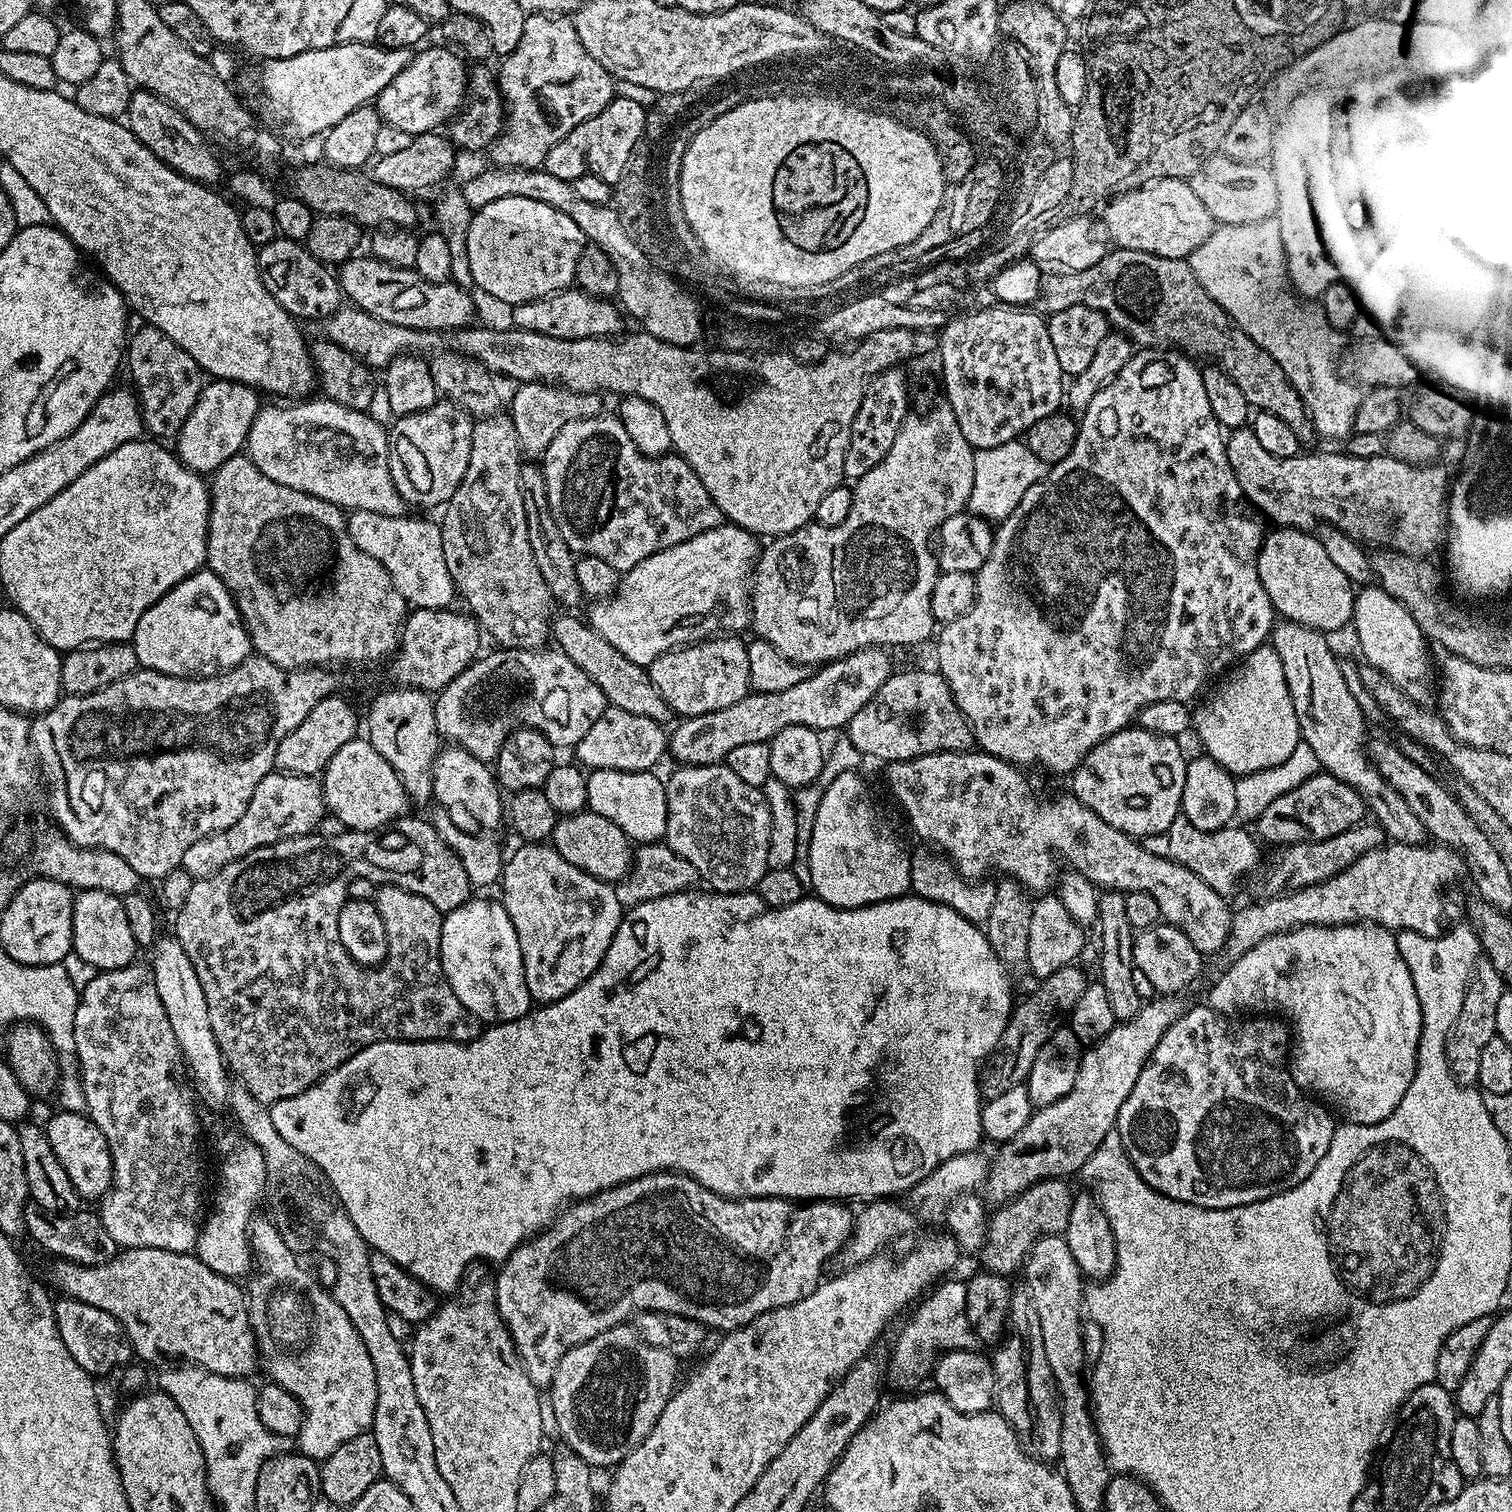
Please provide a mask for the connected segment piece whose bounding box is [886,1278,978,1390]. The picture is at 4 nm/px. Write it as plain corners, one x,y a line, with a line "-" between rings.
950,1279
937,1283
915,1305
917,1308
912,1321
897,1334
892,1344
892,1353
888,1356
888,1364
886,1360
886,1380
889,1385
892,1383
896,1388
908,1388
904,1390
919,1389
919,1384
927,1376
929,1379
933,1375
937,1360
945,1352
963,1352
977,1347
976,1331
968,1318
966,1283
963,1279

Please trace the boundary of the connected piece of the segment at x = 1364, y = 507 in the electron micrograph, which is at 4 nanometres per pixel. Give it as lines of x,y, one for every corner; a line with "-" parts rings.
1248,426
1235,429
1227,437
1226,449
1230,470
1234,470
1234,478
1238,478
1238,486
1242,486
1245,500
1252,503
1252,507
1261,517
1269,516
1273,525
1300,528
1300,500
1304,504
1312,500
1313,510
1324,519
1325,525
1342,530
1357,542
1369,540
1376,544
1372,546
1380,550
1428,558
1436,547
1441,547
1445,539
1450,476
1440,468
1432,468
1436,466
1407,464
1387,454
1367,458
1340,454
1333,464
1328,456
1304,456
1305,454
1283,460
1262,450
1255,431

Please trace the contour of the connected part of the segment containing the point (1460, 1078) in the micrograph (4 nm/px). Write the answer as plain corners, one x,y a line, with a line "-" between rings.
1487,958
1477,959
1475,968
1472,969
1468,983
1464,989
1462,998
1462,1010
1458,1010
1458,1018
1448,1035
1446,1042
1446,1058
1448,1065
1452,1067
1452,1076
1460,1084
1469,1086
1476,1084
1478,1078
1478,1065
1482,1058
1482,1049
1490,1038
1496,1036
1494,1018
1496,1016
1498,1002
1506,990
1506,981
1498,970

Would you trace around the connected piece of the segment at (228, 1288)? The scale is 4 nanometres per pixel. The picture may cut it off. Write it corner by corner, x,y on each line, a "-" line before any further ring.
126,1248
117,1251
115,1256
111,1256
106,1262
101,1264
75,1264
69,1260
59,1258
51,1261
52,1269
48,1272
47,1283
60,1291
61,1297
77,1300
83,1304
94,1306
98,1310
106,1310
106,1314
110,1314
116,1321
124,1327
124,1332
128,1335
128,1341
132,1343
132,1351
145,1365
151,1366
156,1370
163,1369
165,1366
195,1366
204,1368
208,1372
213,1372
219,1376
231,1376
233,1378
251,1377
252,1359
255,1361
258,1356
256,1346
256,1336
252,1333
251,1318
249,1316
249,1301
246,1299
245,1289
239,1288
235,1279
218,1274
214,1270
210,1270
210,1266
206,1266
195,1254
186,1252
171,1252
170,1250
158,1250
157,1248

